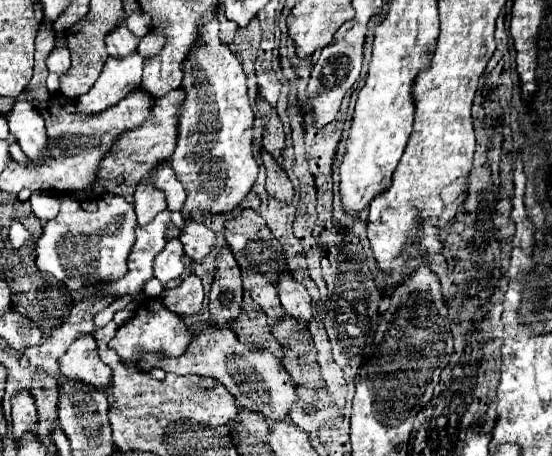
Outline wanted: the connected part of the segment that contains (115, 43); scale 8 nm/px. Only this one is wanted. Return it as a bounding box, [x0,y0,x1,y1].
[106,16,138,58]

